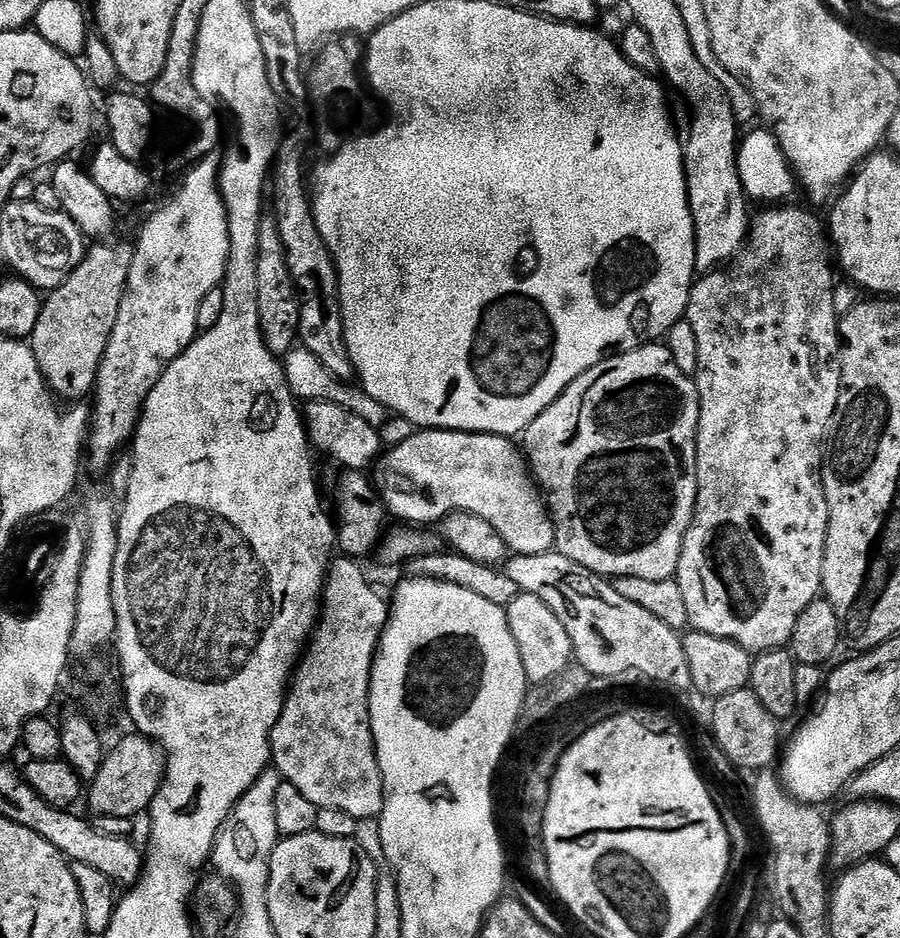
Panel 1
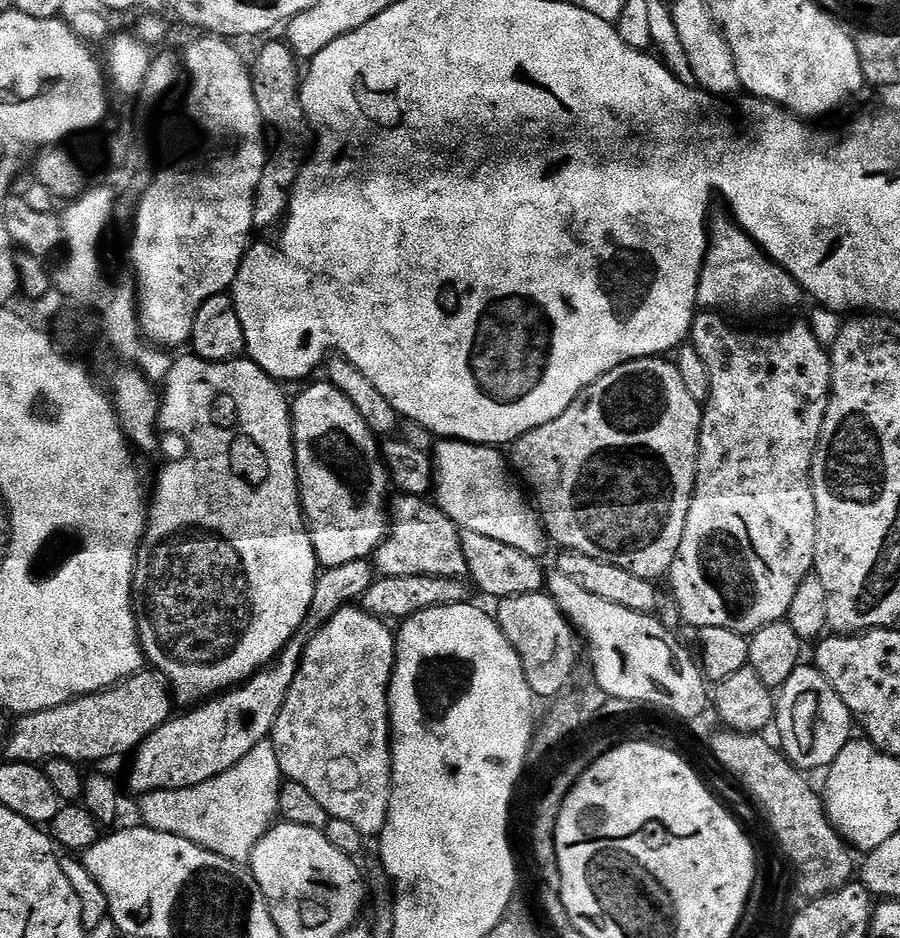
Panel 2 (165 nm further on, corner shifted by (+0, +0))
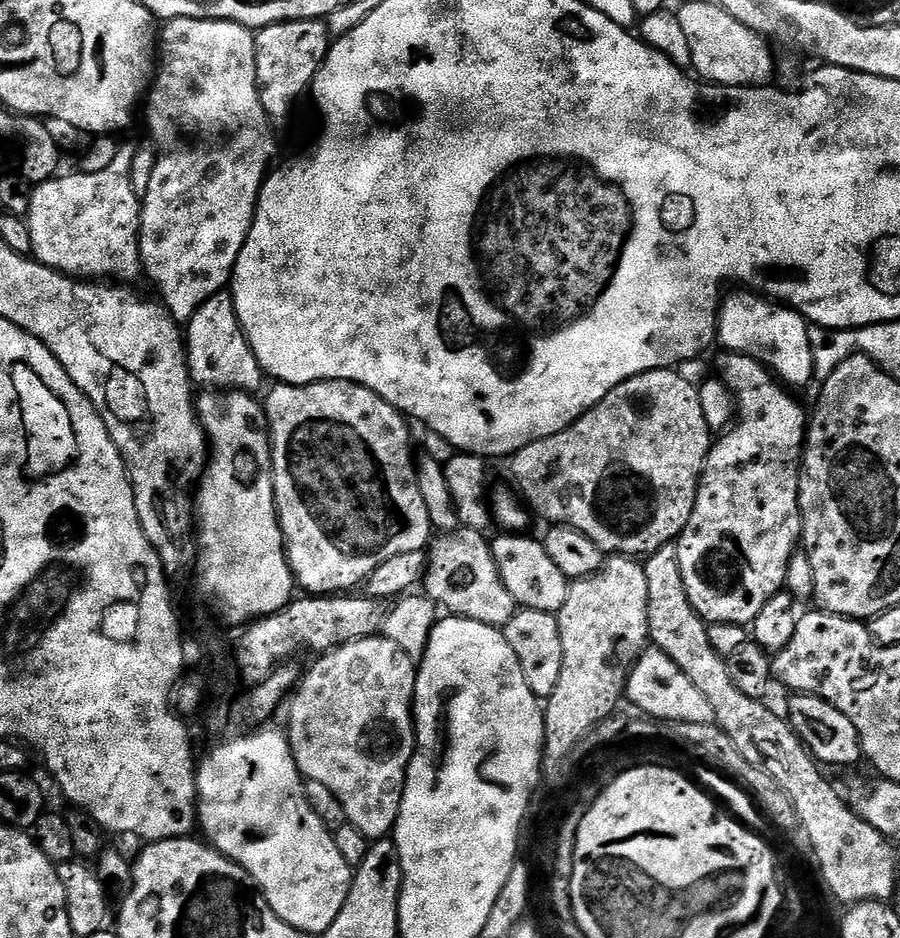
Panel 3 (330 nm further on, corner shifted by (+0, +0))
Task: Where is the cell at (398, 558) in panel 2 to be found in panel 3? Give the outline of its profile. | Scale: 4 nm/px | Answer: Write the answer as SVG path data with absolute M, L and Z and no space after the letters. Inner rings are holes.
M463 526L454 534L433 539L426 556L422 588L428 599L445 613L482 622L491 628L503 629L518 611L514 598L510 598L510 590L504 588L498 574L489 537Z

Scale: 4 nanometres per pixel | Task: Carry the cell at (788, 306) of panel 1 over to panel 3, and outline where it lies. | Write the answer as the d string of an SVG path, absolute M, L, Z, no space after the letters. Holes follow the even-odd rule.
M724 352L721 360L714 364L720 373L719 379L728 387L734 401L734 420L731 425L713 443L708 451L708 457L704 463L704 472L700 476L698 494L694 502L694 514L690 514L690 522L686 522L686 530L682 530L680 539L675 541L678 550L678 566L682 566L682 582L686 582L686 594L694 606L694 610L708 624L721 624L730 622L731 624L751 625L754 618L758 618L758 610L770 602L784 588L786 578L786 566L790 566L790 558L798 550L801 543L800 531L802 530L802 518L800 517L800 462L804 454L804 437L806 435L806 408L800 404L795 404L786 391L785 385L781 384L764 365L759 364L754 358L743 356L737 352Z

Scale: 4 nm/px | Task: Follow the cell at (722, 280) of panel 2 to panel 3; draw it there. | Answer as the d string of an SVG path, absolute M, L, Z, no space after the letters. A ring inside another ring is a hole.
M729 291L720 302L716 318L716 340L721 344L721 349L754 358L789 389L804 388L808 383L813 383L816 371L814 354L810 350L808 321L788 305L759 291L736 291L740 292Z

